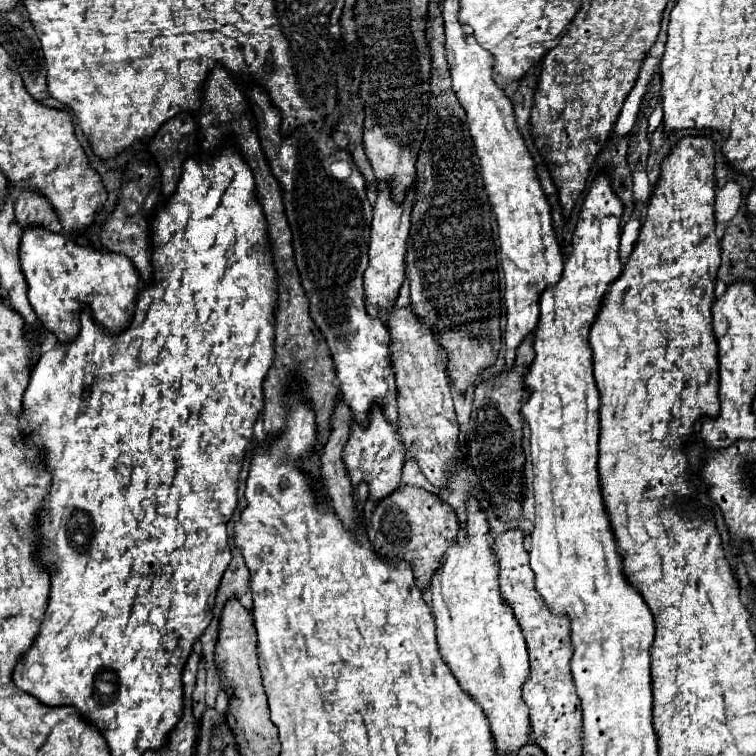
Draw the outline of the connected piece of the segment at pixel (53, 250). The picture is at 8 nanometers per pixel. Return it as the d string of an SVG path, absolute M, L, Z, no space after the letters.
M35 225L23 229L19 259L29 285L29 303L37 313L39 323L55 333L59 341L77 337L81 305L89 305L95 321L111 333L119 333L131 321L139 291L139 275L125 255L97 251L89 245L79 245L69 235L51 233L41 225Z

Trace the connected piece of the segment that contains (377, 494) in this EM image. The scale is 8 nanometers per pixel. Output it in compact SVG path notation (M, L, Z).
M377 403L369 411L367 425L359 425L359 423L353 425L351 437L343 451L343 461L345 461L347 473L349 473L353 485L357 485L361 481L365 481L369 485L371 501L379 501L399 487L401 469L405 463L405 447L399 441L399 433L395 429L395 425L385 419L383 409Z

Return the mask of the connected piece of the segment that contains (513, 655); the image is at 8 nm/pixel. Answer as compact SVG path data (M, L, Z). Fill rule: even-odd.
M473 495L467 497L465 507L467 507L467 523L465 527L459 529L461 533L457 535L455 543L447 549L443 557L443 565L435 569L429 585L431 607L435 615L435 625L437 625L437 643L439 643L443 661L449 665L459 685L471 697L475 697L475 701L483 707L485 715L489 717L491 733L495 737L495 745L499 753L517 753L529 741L529 733L531 733L529 709L521 693L521 687L529 675L529 655L527 655L527 647L525 647L525 639L519 629L519 623L513 617L513 609L503 601L499 591L499 579L497 579L499 567L495 565L495 555L491 549L487 515Z

